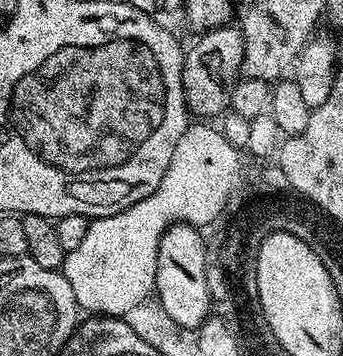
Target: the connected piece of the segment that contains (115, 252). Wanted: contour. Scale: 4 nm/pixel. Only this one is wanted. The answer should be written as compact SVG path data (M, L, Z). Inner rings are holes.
M187 124L184 135L180 135L180 143L176 143L176 151L172 151L172 163L168 163L168 171L164 171L160 187L156 187L156 191L152 191L148 199L140 199L140 203L132 203L124 211L116 211L116 215L93 218L76 251L66 254L60 271L66 276L68 283L72 283L72 295L76 295L79 310L90 315L125 318L128 311L154 293L156 259L163 235L173 225L199 227L212 223L211 217L221 209L223 198L227 197L237 181L243 180L244 176L239 172L238 157L229 146L231 138L210 125L213 124Z

